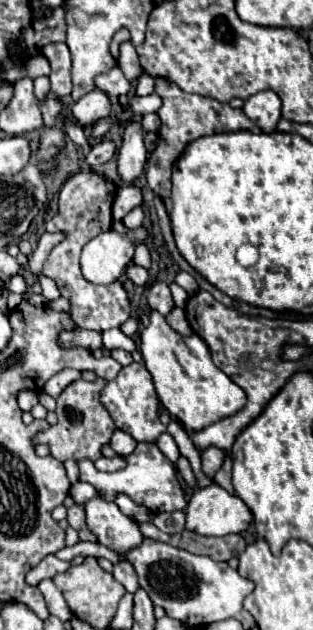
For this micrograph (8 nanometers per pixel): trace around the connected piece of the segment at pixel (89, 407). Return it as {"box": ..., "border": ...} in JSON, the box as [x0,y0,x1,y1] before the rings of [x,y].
{"box":[34,378,116,462],"border":[[[98,378],[96,382],[86,382],[86,380],[76,380],[68,384],[62,394],[56,398],[56,416],[58,422],[50,426],[46,432],[38,434],[34,438],[34,444],[48,444],[50,452],[56,460],[66,462],[66,460],[96,460],[100,458],[100,448],[110,442],[112,432],[116,430],[110,414],[106,408],[100,404],[100,392],[104,388],[106,380]]]}

